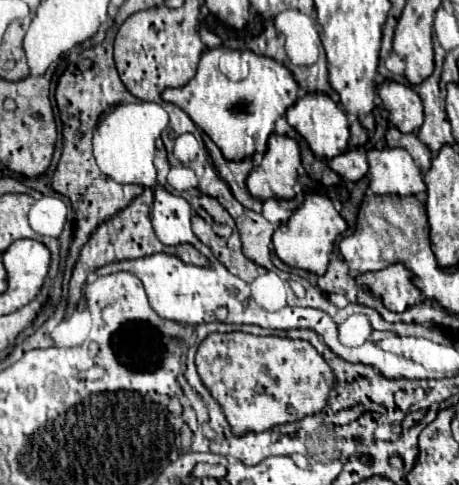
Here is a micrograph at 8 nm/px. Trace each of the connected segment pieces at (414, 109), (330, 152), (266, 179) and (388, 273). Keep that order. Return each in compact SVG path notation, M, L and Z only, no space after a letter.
M384 81L378 87L382 105L390 113L390 123L402 133L414 133L424 123L424 105L412 87Z
M306 95L286 111L288 123L306 139L312 153L320 159L332 159L350 149L350 129L346 113L328 95Z
M272 135L268 139L268 149L258 167L248 175L248 191L252 197L266 199L292 199L294 185L298 179L300 149L290 137Z
M394 263L382 271L362 273L360 281L382 299L386 309L402 313L420 301L420 291L414 287L412 277L402 263Z

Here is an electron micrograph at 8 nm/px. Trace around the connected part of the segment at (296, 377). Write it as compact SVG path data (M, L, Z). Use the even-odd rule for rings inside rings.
M212 333L198 347L196 369L202 383L210 391L210 395L222 407L224 417L236 437L242 437L246 433L268 431L276 425L284 425L290 421L304 419L306 415L320 413L328 405L330 391L336 385L334 371L328 367L322 355L308 341L288 339L288 337L254 337L248 333Z

